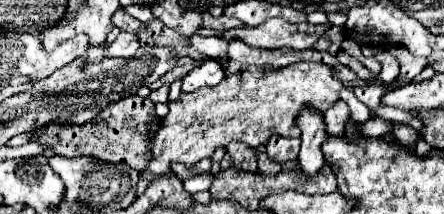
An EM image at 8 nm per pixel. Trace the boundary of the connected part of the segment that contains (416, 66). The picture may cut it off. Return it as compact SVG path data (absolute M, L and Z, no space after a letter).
M392 48L392 54L400 60L401 78L396 84L387 88L388 91L406 86L414 76L418 76L428 66L428 58L426 56L414 56L406 48Z

